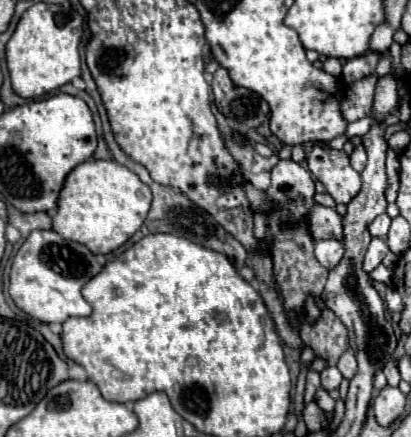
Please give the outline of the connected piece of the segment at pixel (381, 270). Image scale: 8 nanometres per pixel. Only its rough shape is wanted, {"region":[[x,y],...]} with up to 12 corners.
{"region":[[380,264],[371,273],[374,281],[389,284],[393,270]]}

